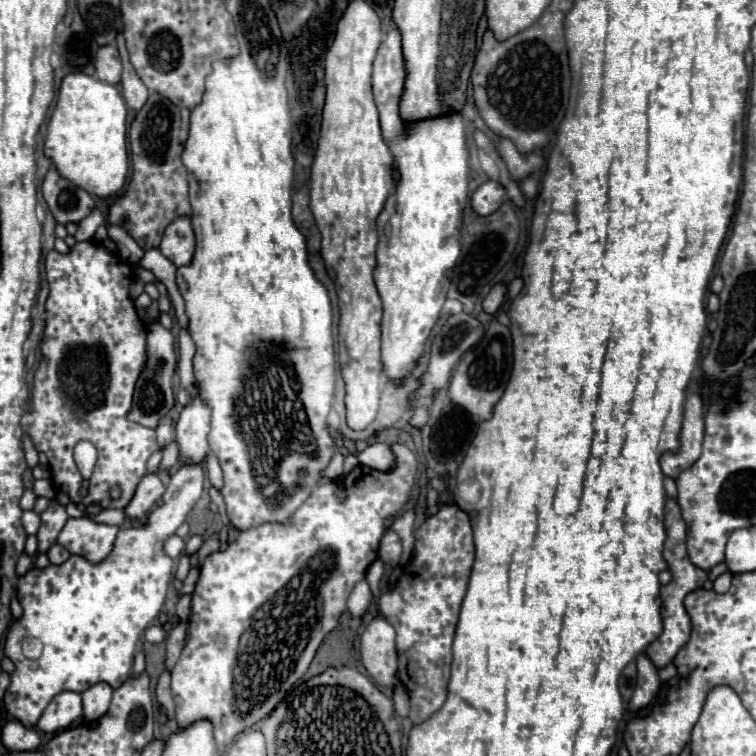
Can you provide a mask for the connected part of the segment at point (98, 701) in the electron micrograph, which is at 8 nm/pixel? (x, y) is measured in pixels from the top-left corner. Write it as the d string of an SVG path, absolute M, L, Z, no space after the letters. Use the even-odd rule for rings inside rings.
M98 682L82 692L82 704L84 704L84 720L94 724L100 716L106 714L112 698L112 686Z

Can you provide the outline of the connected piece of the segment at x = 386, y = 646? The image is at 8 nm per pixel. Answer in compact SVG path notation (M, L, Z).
M374 618L360 636L362 664L376 686L396 684L396 632L384 618Z

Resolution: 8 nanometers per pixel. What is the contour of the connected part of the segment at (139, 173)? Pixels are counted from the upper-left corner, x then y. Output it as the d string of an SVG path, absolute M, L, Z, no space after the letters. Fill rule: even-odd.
M152 92L144 108L136 112L136 118L130 126L134 174L126 194L110 208L108 222L126 228L126 232L138 242L142 250L160 246L162 234L170 220L178 216L190 216L188 172L180 160L188 136L188 118L188 108L180 108L168 98Z

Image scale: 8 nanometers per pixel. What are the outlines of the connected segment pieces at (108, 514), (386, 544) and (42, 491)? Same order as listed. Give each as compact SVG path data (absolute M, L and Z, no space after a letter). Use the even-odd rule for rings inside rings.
M102 510L94 516L90 516L92 520L96 520L98 524L112 524L112 526L122 526L124 524L124 510Z
M388 530L382 540L380 540L380 550L378 550L378 558L392 566L392 568L398 568L400 566L400 558L402 558L402 542L400 538L396 536L396 532Z
M36 480L34 482L34 492L38 496L56 496L56 486L50 480Z

